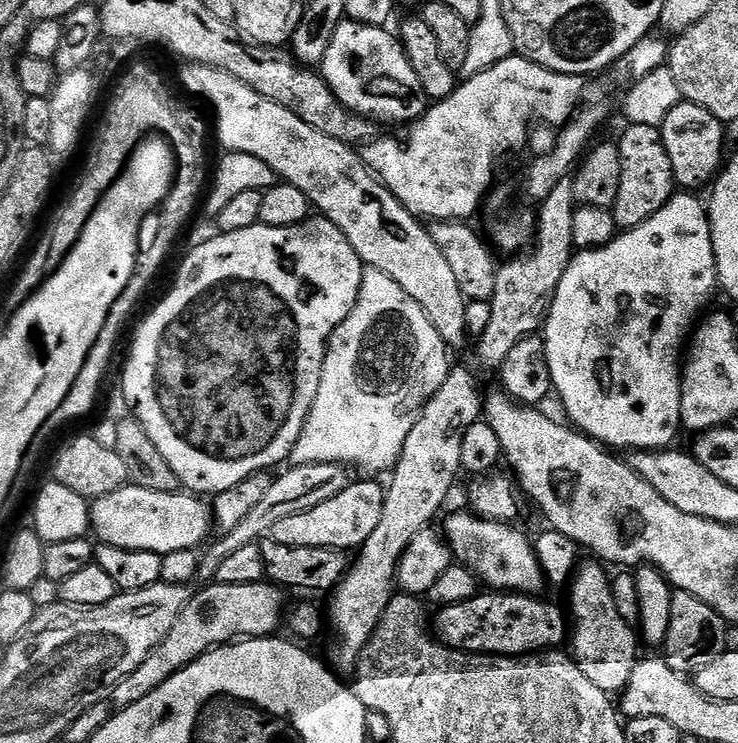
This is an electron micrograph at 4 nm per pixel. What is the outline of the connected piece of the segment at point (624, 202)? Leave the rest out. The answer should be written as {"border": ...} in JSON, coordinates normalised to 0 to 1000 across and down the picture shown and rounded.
{"border":[[[851,167],[847,174],[837,184],[843,207],[843,245],[837,250],[837,266],[828,281],[835,306],[840,310],[863,307],[866,301],[892,288],[892,283],[902,277],[902,272],[919,253],[913,229],[908,223],[908,207],[902,207],[894,174],[863,167]]]}

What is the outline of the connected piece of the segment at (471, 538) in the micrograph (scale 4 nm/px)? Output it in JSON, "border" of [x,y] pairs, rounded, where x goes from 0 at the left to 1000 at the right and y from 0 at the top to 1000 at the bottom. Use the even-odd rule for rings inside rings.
{"border":[[[638,686],[618,689],[599,709],[617,758],[637,766],[652,787],[680,797],[736,798],[740,779],[732,764],[722,728],[688,703],[657,700]]]}

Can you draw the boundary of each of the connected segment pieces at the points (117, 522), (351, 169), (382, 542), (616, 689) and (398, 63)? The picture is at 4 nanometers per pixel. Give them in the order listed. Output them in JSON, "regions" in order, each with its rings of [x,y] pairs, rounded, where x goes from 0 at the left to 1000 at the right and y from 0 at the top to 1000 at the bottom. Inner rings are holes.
{"regions":[[[[175,650],[122,680],[122,711],[127,719],[130,715],[129,725],[138,732],[165,735],[165,740],[203,740],[221,750],[237,742],[266,740],[283,725],[282,711],[285,716],[289,709],[283,680],[270,666],[248,661],[215,662]]],[[[266,89],[259,94],[262,97],[249,102],[249,118],[266,129],[278,129],[287,139],[293,149],[293,183],[304,205],[344,207],[344,213],[355,213],[355,218],[360,218],[360,223],[366,223],[366,229],[371,229],[383,246],[404,250],[404,256],[415,261],[424,281],[438,295],[453,299],[463,315],[469,315],[474,331],[480,331],[493,357],[511,361],[518,369],[534,374],[534,380],[539,380],[539,385],[545,385],[545,390],[550,390],[550,396],[556,396],[556,401],[572,412],[577,428],[583,428],[588,444],[593,444],[603,463],[617,466],[631,458],[631,405],[626,390],[621,390],[621,380],[599,336],[588,331],[584,311],[565,292],[558,291],[547,273],[528,261],[528,256],[523,256],[518,244],[505,237],[478,195],[458,191],[458,186],[442,186],[442,180],[431,180],[431,175],[425,175],[425,170],[415,170],[404,153],[393,153],[388,143],[377,143],[377,137],[355,132],[350,121],[317,105],[317,100],[305,97],[302,92]]],[[[618,494],[608,499],[604,514],[599,514],[596,524],[580,537],[580,542],[569,550],[564,560],[561,573],[545,600],[545,611],[539,616],[535,630],[530,631],[531,647],[524,647],[518,697],[514,699],[507,719],[501,719],[501,724],[496,724],[496,729],[488,734],[480,752],[473,758],[472,770],[455,785],[454,791],[443,803],[446,808],[442,840],[444,845],[450,844],[450,868],[444,872],[442,888],[457,906],[481,906],[485,886],[491,880],[496,864],[501,864],[501,853],[507,853],[523,816],[531,809],[533,801],[538,795],[539,756],[545,751],[550,735],[556,735],[556,724],[561,724],[561,719],[566,719],[573,711],[581,709],[587,704],[585,699],[595,692],[596,682],[600,681],[602,672],[606,670],[607,661],[611,659],[612,650],[618,646],[618,639],[625,639],[626,635],[623,623],[626,590],[631,584],[631,579],[637,579],[637,573],[646,569],[652,560],[653,528],[650,533],[650,517],[645,513],[644,503],[634,495]]],[[[797,751],[793,759],[791,755],[782,758],[779,769],[772,777],[774,786],[775,793],[770,797],[770,813],[775,817],[775,829],[772,824],[772,867],[775,861],[772,882],[789,902],[789,907],[794,907],[794,913],[799,913],[799,918],[805,918],[805,923],[810,923],[810,929],[825,934],[839,934],[846,930],[848,918],[854,915],[854,902],[859,902],[864,887],[864,879],[862,879],[863,852],[847,840],[846,833],[837,826],[837,816],[832,816],[832,794],[827,770],[814,755]]],[[[467,26],[458,40],[453,40],[453,51],[447,51],[447,67],[442,67],[436,101],[447,121],[453,121],[457,132],[474,149],[509,164],[533,162],[537,167],[551,168],[575,155],[583,136],[541,52],[533,44],[530,48],[526,40],[520,35],[508,38]]]]}

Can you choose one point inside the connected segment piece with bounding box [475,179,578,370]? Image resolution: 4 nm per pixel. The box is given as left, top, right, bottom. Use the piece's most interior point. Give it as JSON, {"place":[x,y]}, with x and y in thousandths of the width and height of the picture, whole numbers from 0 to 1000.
{"place":[709,389]}

